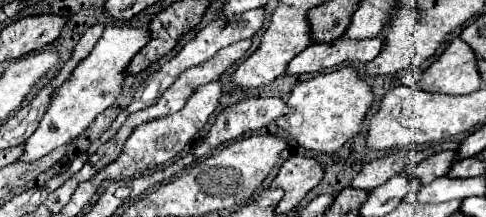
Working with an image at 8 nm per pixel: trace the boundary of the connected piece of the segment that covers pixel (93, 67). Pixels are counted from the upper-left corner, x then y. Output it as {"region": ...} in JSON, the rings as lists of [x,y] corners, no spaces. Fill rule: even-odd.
{"region":[[[110,26],[90,52],[90,56],[80,62],[80,66],[74,70],[68,82],[62,84],[60,90],[56,90],[52,104],[48,112],[44,114],[38,130],[26,140],[24,150],[26,154],[20,158],[22,162],[38,160],[46,154],[50,154],[54,148],[64,146],[72,138],[80,136],[92,122],[94,118],[104,112],[108,106],[116,102],[116,98],[122,94],[122,84],[124,84],[124,70],[128,68],[130,60],[150,42],[152,34],[148,28],[134,28],[134,26]]]}

